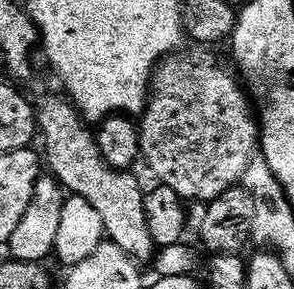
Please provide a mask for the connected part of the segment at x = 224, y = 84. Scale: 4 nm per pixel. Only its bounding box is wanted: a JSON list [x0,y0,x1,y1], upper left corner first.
[139,48,259,204]

